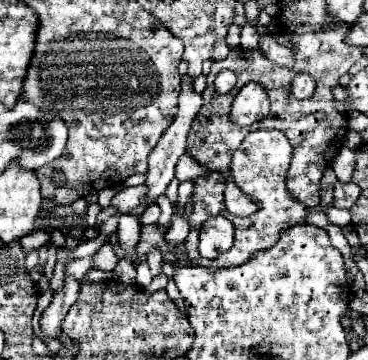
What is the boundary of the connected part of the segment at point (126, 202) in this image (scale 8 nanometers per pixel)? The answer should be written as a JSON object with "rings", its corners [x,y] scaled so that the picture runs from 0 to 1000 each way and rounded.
{"rings":[[[391,514],[321,531],[321,536],[310,542],[310,553],[299,558],[299,569],[315,575],[326,592],[359,592],[359,586],[380,569],[380,553],[391,547],[391,536],[397,536],[397,519],[391,519]]]}

